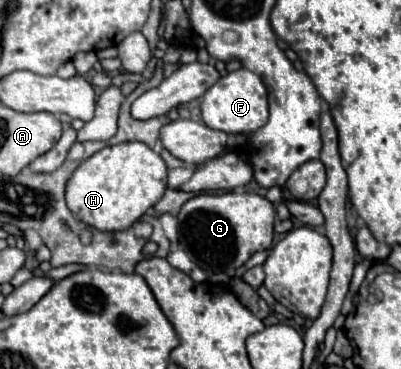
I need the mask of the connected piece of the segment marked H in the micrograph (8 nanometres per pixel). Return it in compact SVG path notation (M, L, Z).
M144 143L108 145L88 157L66 183L66 205L86 225L98 231L130 229L166 191L166 165Z

